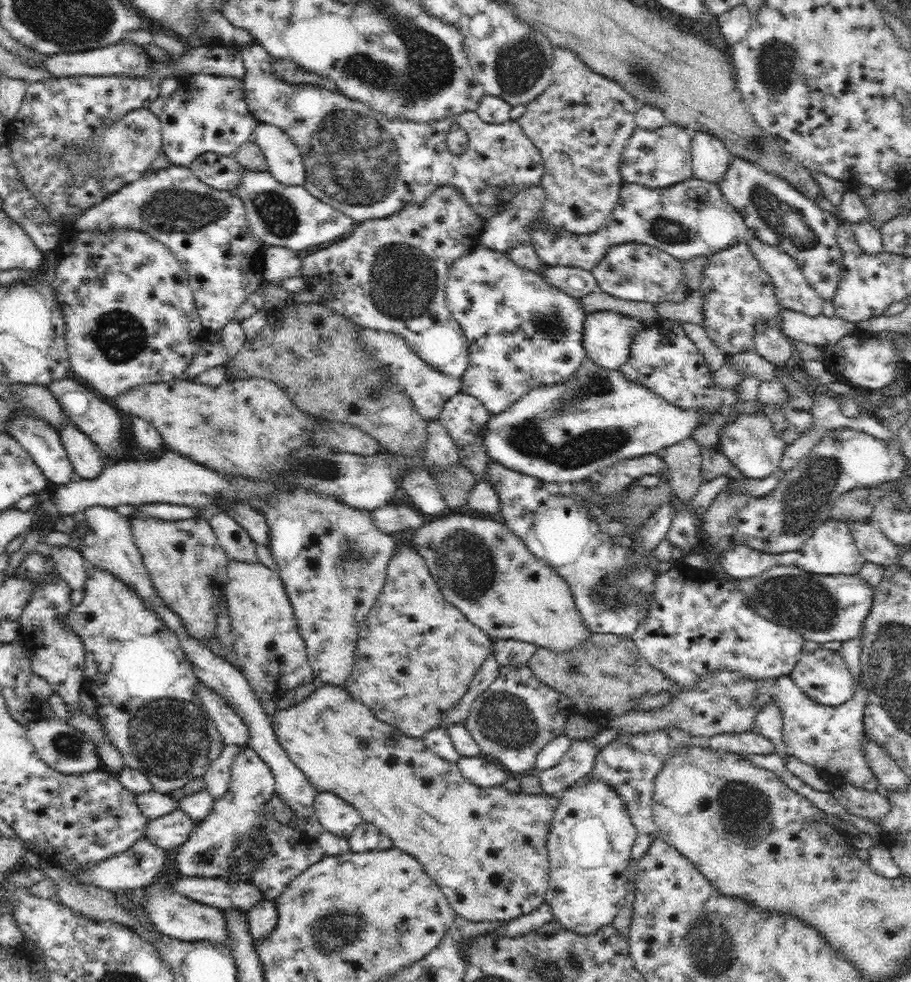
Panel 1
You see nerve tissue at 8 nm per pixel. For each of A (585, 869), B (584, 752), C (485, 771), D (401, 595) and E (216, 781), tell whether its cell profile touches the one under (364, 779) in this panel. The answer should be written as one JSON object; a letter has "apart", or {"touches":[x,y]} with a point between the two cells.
{"A":{"touches":[547,847]},"B":{"touches":[549,795]},"C":{"touches":[472,782]},"D":{"touches":[376,717]},"E":"apart"}

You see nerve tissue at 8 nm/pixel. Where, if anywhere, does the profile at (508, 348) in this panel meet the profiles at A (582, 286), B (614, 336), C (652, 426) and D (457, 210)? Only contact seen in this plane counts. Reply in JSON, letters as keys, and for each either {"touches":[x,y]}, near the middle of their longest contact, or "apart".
{"A":{"touches":[557,287]},"B":{"touches":[582,337]},"C":{"touches":[539,387]},"D":{"touches":[451,312]}}

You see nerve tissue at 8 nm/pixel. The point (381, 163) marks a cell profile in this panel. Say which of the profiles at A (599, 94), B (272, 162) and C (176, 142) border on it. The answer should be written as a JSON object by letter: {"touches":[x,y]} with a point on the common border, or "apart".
{"A":{"touches":[535,147]},"B":{"touches":[294,144]},"C":{"touches":[249,109]}}

